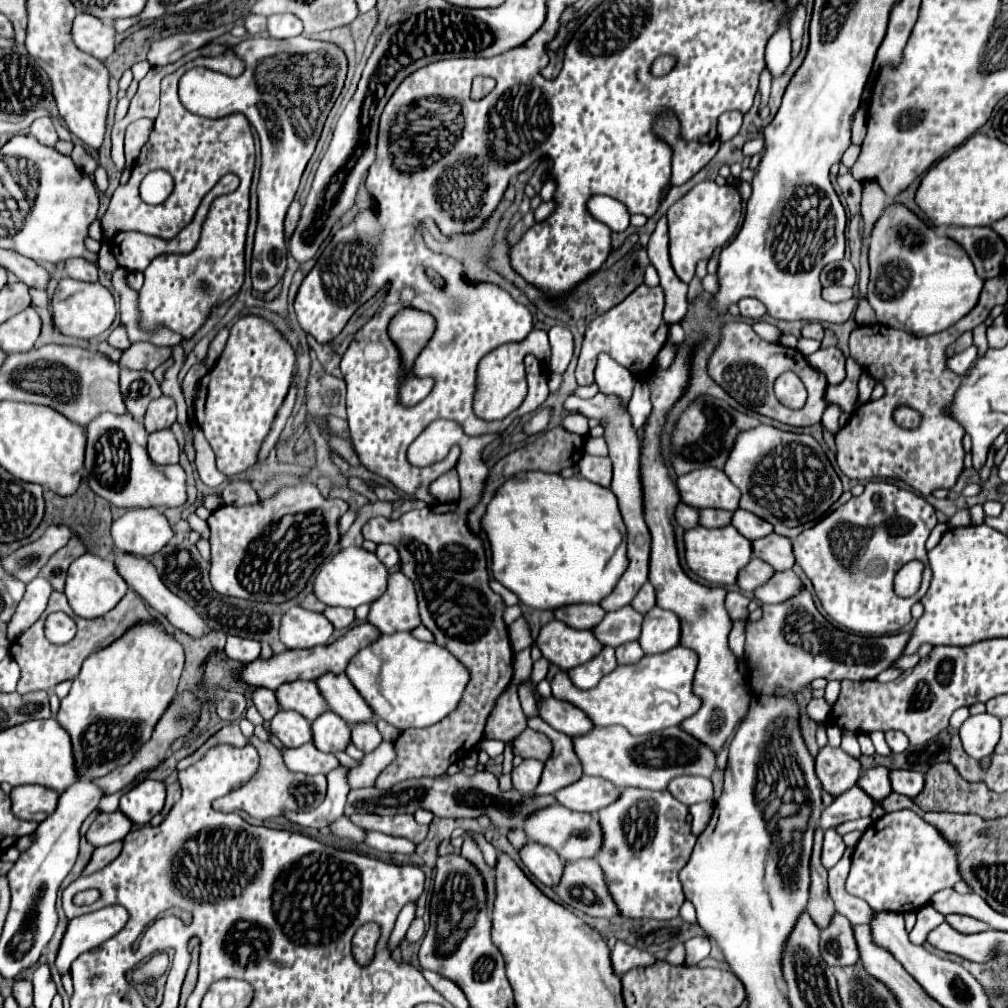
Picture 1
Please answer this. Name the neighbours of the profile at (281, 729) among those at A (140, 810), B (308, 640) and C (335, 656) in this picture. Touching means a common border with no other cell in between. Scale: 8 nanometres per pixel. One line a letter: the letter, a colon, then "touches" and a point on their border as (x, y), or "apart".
A: apart
B: apart
C: apart

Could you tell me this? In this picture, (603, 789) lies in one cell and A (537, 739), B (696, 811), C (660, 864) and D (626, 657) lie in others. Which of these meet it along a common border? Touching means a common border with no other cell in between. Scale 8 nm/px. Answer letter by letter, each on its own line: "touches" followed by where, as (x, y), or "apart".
A: apart
B: apart
C: touches (611, 803)
D: apart

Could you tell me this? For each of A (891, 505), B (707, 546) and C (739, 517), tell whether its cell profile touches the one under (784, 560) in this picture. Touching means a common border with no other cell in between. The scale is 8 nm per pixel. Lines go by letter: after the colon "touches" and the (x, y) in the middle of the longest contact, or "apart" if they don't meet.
A: touches (793, 551)
B: touches (752, 549)
C: touches (763, 537)

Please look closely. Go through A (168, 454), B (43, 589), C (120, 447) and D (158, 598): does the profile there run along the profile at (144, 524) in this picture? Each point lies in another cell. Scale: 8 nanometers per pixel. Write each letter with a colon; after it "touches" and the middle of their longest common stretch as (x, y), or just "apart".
A: apart
B: apart
C: touches (143, 507)
D: touches (130, 553)

